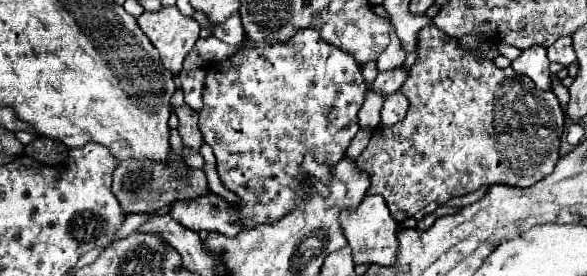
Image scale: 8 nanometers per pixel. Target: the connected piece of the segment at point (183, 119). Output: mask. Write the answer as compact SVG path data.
M178 106L174 108L174 114L178 116L180 120L180 126L178 126L178 132L182 136L182 142L188 146L188 148L194 148L198 150L200 144L202 144L202 134L198 130L198 114L190 108L190 106Z

